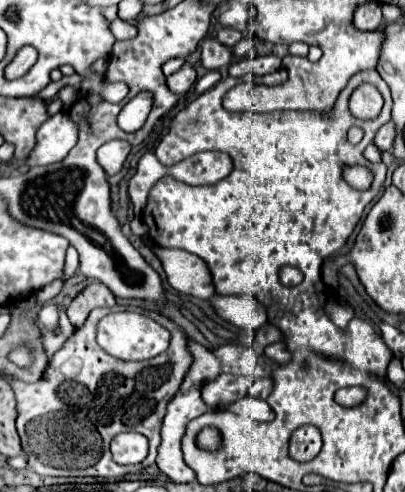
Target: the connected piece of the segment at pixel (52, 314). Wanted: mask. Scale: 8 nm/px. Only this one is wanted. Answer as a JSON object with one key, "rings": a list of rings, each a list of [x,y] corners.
{"rings":[[[49,302],[49,304],[41,306],[41,310],[39,310],[39,322],[41,322],[45,328],[55,328],[57,318],[59,318],[59,306],[57,306],[57,304]]]}

